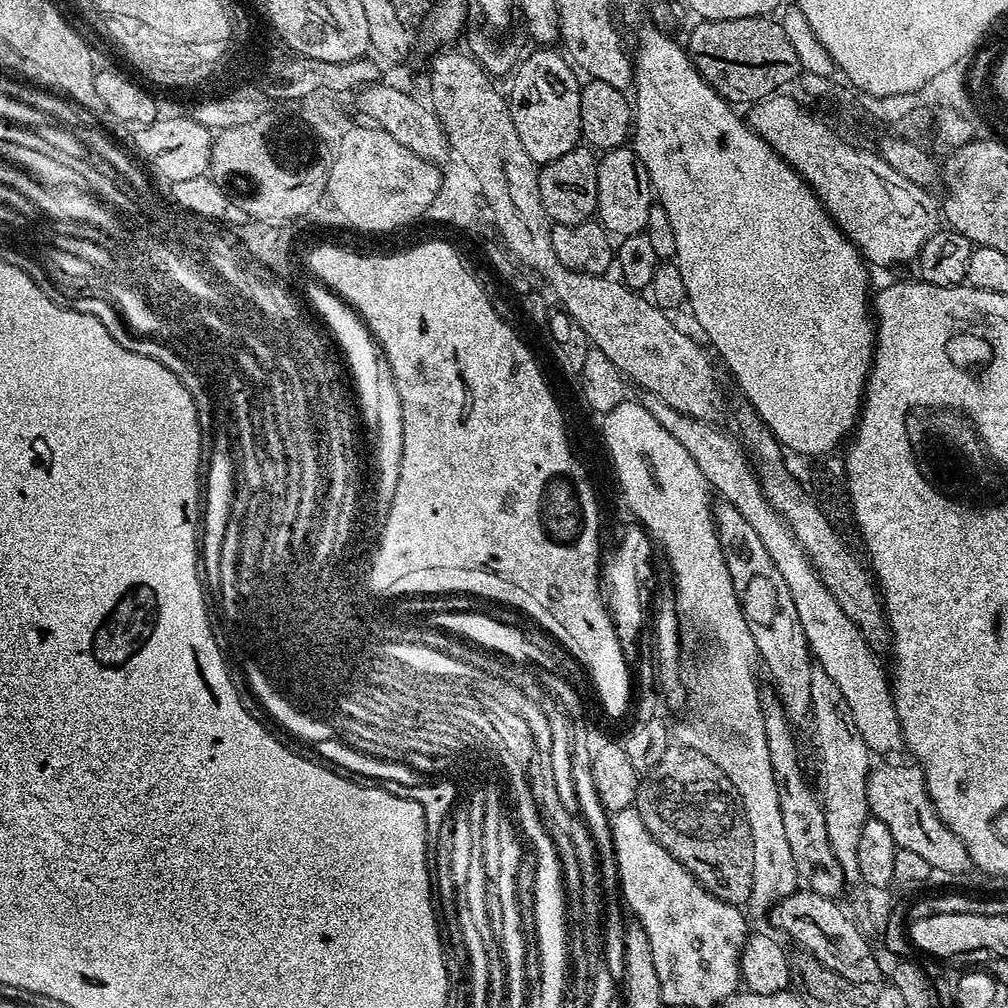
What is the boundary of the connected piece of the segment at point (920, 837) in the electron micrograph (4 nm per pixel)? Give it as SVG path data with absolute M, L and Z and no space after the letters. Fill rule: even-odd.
M908 762L905 768L892 768L887 770L886 767L877 766L869 773L867 778L867 796L868 809L873 819L880 820L890 830L897 848L911 850L914 854L926 858L926 862L937 873L939 872L964 872L970 868L970 861L966 854L966 846L962 846L959 838L945 826L942 818L932 806L932 800L928 797L928 791L924 785L924 771L920 765L915 762Z

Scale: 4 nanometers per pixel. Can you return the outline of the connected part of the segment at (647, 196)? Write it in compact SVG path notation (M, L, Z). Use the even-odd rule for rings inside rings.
M628 146L609 148L599 157L596 169L598 170L596 216L599 223L616 238L645 231L647 218L654 205L654 193L650 178L646 174L646 166L642 166L636 151Z

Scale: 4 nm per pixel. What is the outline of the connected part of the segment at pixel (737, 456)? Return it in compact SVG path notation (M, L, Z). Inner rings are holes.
M644 392L642 403L646 410L654 416L658 426L662 426L681 446L686 454L694 458L698 470L702 470L704 481L709 489L722 498L723 503L734 506L750 526L754 526L758 538L762 538L762 546L774 558L774 566L778 566L778 574L782 574L786 582L786 590L790 590L790 598L794 600L794 610L798 612L800 630L803 632L811 659L830 676L838 686L842 697L853 715L854 726L861 736L862 742L872 754L892 752L902 744L900 719L896 716L896 707L892 701L892 689L889 677L880 669L876 661L873 645L865 640L860 629L842 614L842 606L834 602L834 594L826 590L826 586L818 578L807 554L796 543L792 531L784 523L784 519L770 506L764 493L760 490L760 482L750 465L749 459L742 451L741 445L724 433L719 432L715 423L706 420L695 420L674 406L666 406L662 398L652 392Z

